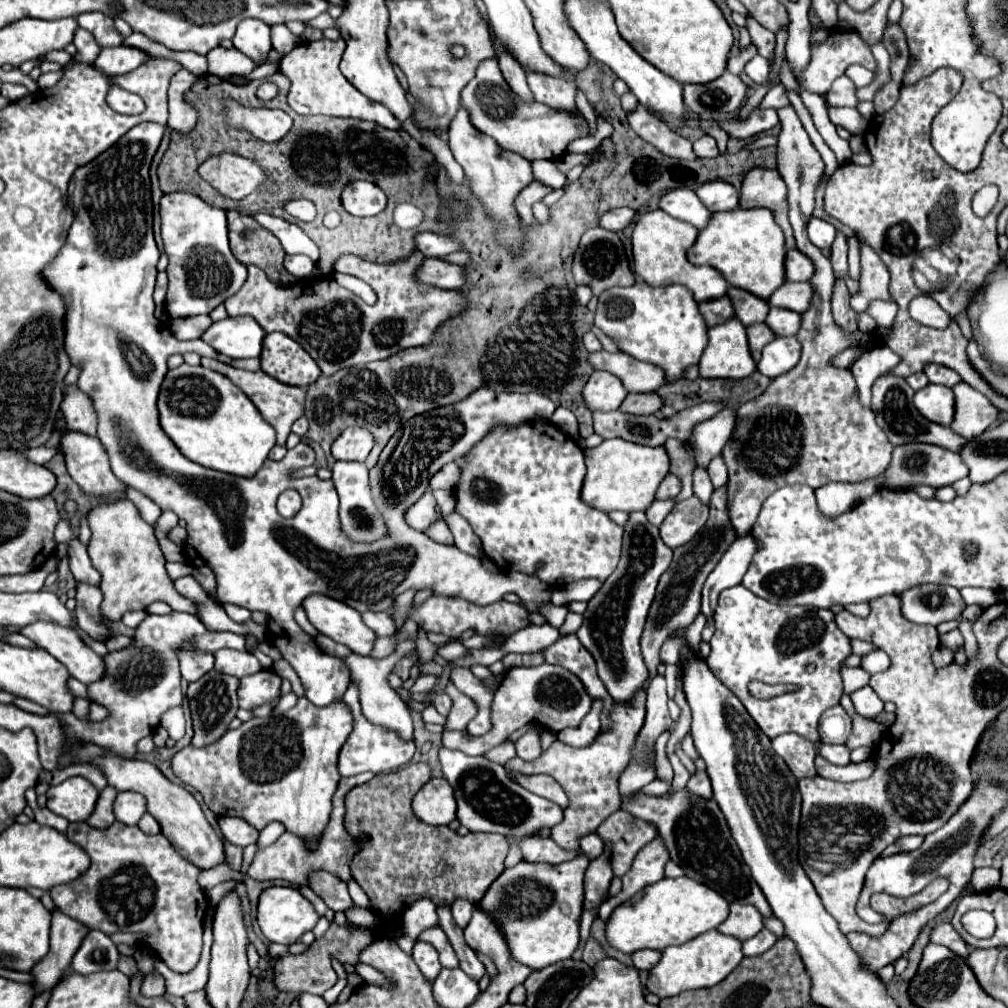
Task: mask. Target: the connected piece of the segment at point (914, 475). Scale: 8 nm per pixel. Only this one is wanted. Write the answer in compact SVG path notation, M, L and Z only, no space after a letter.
M911 442L911 444L903 444L903 446L893 448L891 462L885 470L883 488L907 490L907 488L915 488L915 486L921 486L921 484L941 488L941 486L949 486L955 480L965 478L965 476L967 476L967 466L963 464L963 460L959 460L957 452L951 452L947 448L939 448L939 446L933 446L933 444Z

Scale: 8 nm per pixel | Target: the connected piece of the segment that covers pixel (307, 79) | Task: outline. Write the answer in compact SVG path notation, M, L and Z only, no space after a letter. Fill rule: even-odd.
M317 40L317 42L301 42L289 54L285 54L279 62L279 70L291 80L289 90L289 106L301 115L341 116L341 118L359 118L375 122L383 128L401 128L401 124L393 118L393 114L379 102L369 100L357 88L349 84L349 80L341 74L339 62L343 56L345 44L343 40Z

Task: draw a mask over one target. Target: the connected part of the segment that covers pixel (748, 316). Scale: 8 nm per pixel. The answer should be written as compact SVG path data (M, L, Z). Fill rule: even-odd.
M731 286L731 288L727 290L727 296L731 298L733 308L735 308L735 316L741 320L741 324L751 326L751 324L763 322L763 320L767 318L769 306L767 306L765 300L757 298L755 294Z

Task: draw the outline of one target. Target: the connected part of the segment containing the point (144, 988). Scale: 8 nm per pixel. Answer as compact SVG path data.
M157 972L145 974L145 980L141 984L141 994L143 996L163 996L165 994L165 980Z

